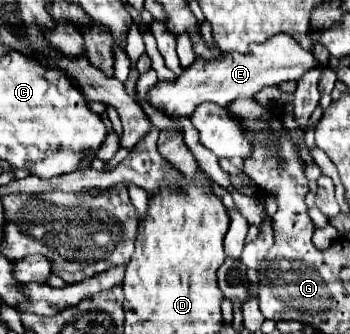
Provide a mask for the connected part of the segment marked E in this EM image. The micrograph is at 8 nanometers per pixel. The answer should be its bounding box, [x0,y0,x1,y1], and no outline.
[148,34,318,116]

